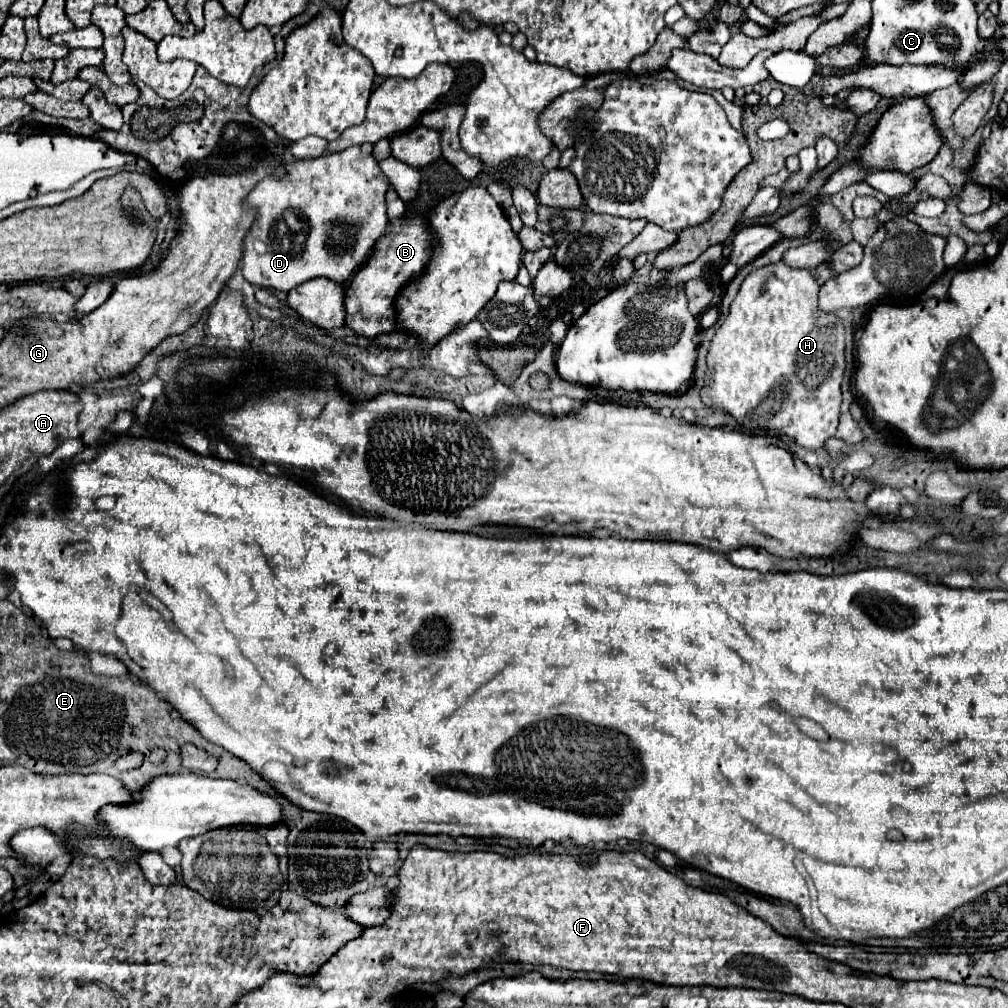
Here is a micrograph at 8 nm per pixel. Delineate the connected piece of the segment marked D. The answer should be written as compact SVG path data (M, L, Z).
M350 146L338 154L293 160L286 164L288 172L282 180L268 176L254 188L254 192L250 192L246 200L246 208L256 208L258 216L250 234L246 236L240 262L242 274L254 286L282 292L288 292L302 282L320 276L342 284L360 268L360 264L364 264L364 260L368 260L374 242L386 230L386 188L390 188L390 182L380 166L376 166L376 158L368 154L364 156L360 146Z

